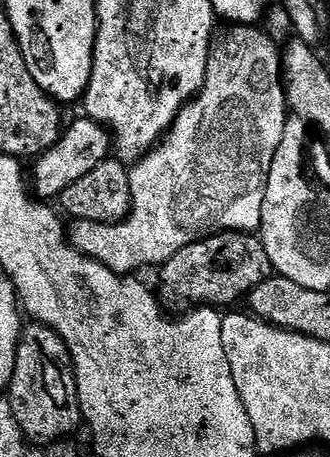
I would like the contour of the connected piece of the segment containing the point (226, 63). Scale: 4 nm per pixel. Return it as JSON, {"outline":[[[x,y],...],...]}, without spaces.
{"outline":[[[231,24],[221,33],[222,30],[213,38],[208,55],[206,82],[198,96],[179,111],[177,119],[170,126],[169,133],[162,138],[161,142],[130,169],[130,188],[136,192],[134,202],[130,205],[130,214],[127,215],[125,221],[119,221],[117,225],[105,225],[95,221],[71,220],[69,222],[70,244],[76,251],[80,251],[83,257],[89,257],[91,261],[108,267],[114,273],[134,275],[137,274],[137,269],[142,269],[145,265],[161,267],[168,259],[172,259],[172,255],[176,255],[176,251],[184,251],[184,247],[203,241],[205,237],[211,237],[217,233],[254,233],[261,230],[264,191],[268,187],[268,171],[272,171],[272,159],[276,155],[276,147],[280,147],[280,139],[284,139],[284,127],[288,116],[286,86],[282,83],[282,55],[279,46],[261,28]]]}

